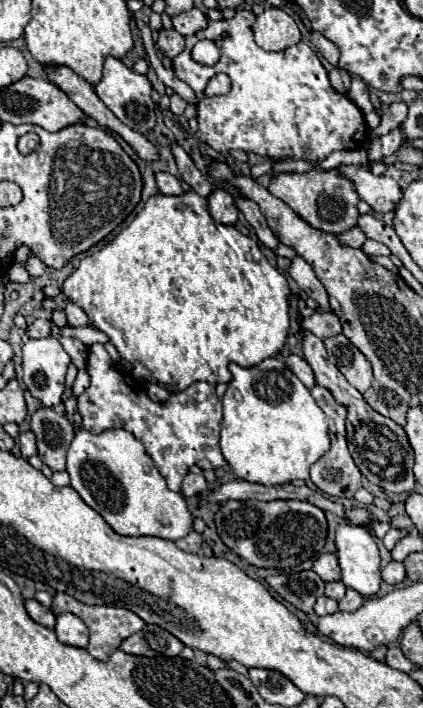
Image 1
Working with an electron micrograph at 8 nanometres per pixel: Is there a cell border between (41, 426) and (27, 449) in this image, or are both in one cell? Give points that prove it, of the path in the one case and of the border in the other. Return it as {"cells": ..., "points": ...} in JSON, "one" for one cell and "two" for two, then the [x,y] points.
{"cells":"two","points":[[27,427],[36,435],[37,455]]}

